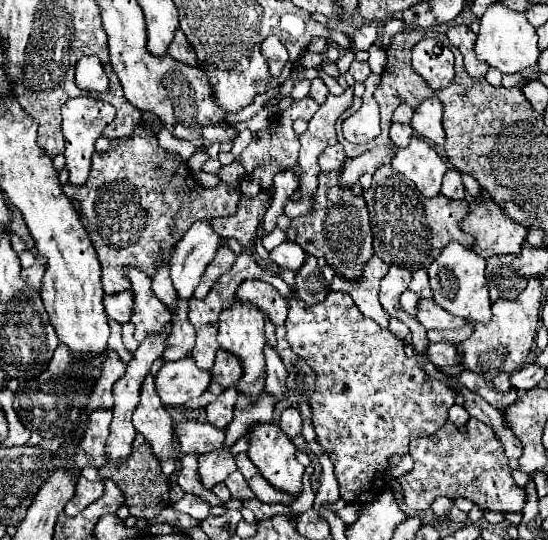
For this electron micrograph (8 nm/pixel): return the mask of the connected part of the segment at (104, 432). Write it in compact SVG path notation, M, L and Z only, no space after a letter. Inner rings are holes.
M101 407L89 415L89 423L83 429L83 437L77 445L75 463L79 465L81 472L83 467L103 467L107 463L105 459L105 441L109 435L109 423L111 423L111 411Z

